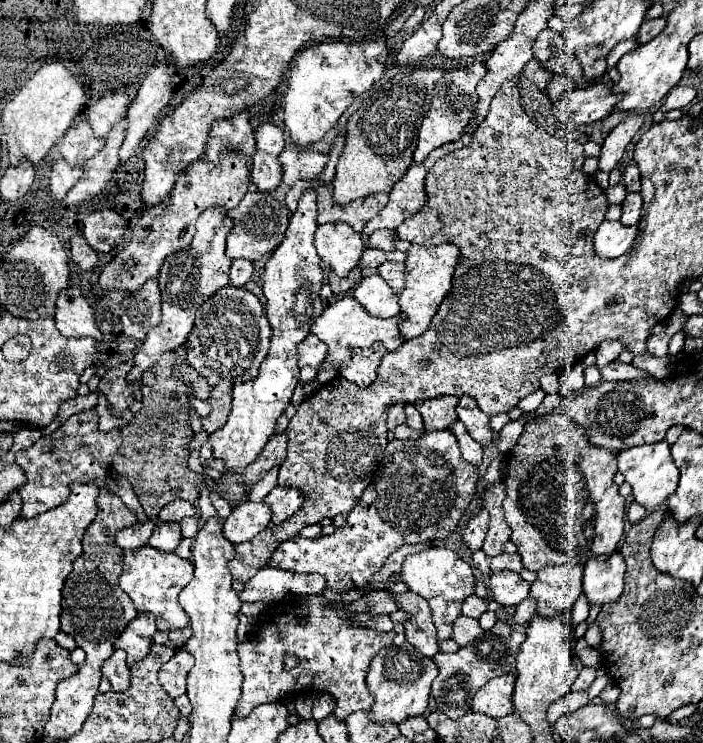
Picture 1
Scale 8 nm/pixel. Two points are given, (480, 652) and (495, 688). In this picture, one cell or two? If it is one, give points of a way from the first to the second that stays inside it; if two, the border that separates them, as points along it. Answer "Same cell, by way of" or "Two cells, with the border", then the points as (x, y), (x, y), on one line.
Two cells, with the border (471, 711), (471, 702), (473, 701), (473, 696), (489, 680), (491, 680), (491, 678), (502, 676), (505, 674), (515, 674)

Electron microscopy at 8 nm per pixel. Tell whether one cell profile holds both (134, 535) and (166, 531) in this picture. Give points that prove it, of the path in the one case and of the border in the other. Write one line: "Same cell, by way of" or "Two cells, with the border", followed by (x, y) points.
Two cells, with the border (147, 545), (147, 542), (149, 541), (149, 538), (151, 537), (154, 527), (156, 527), (158, 521)

